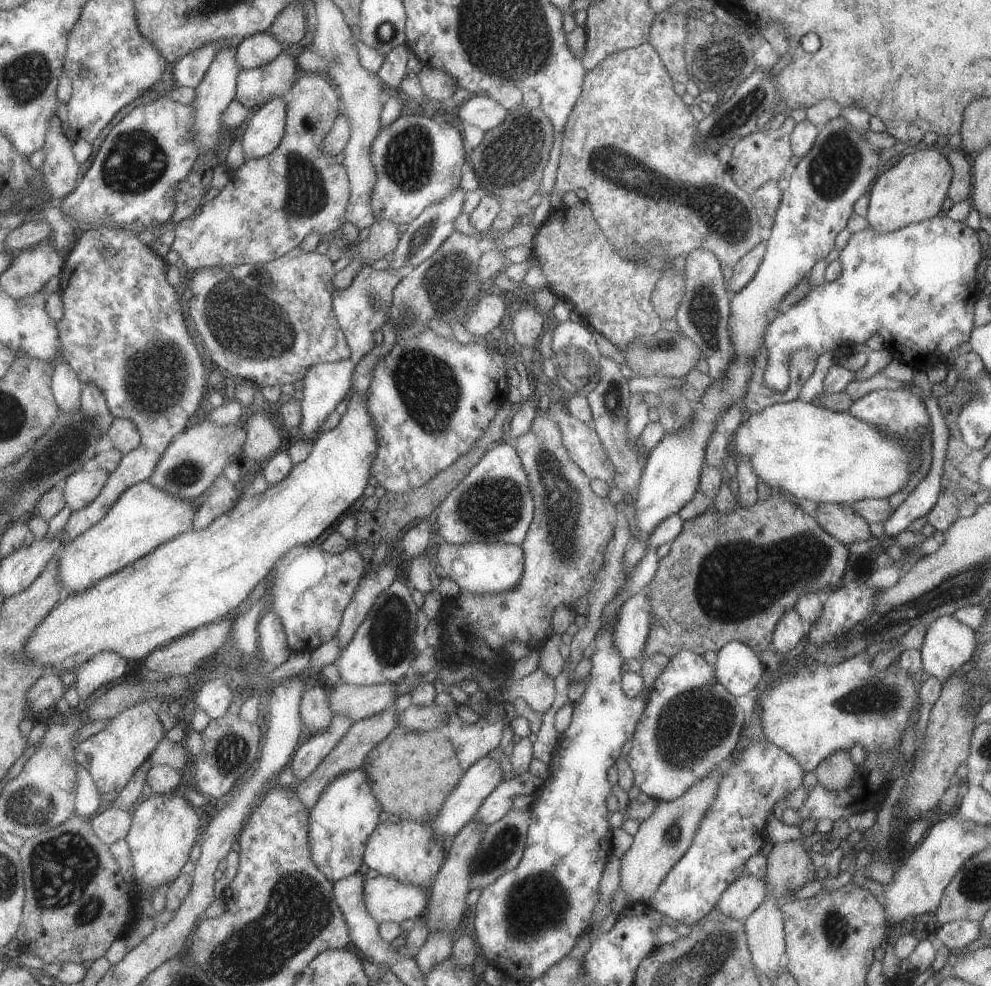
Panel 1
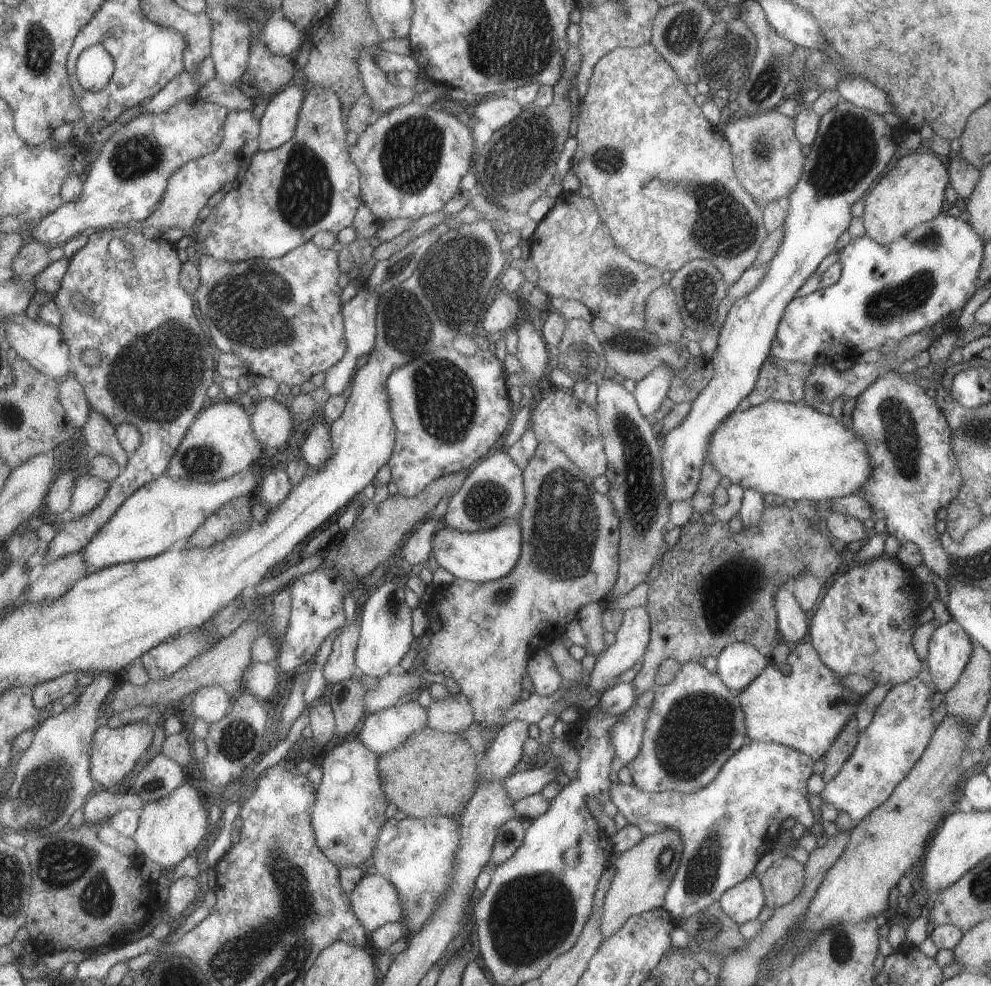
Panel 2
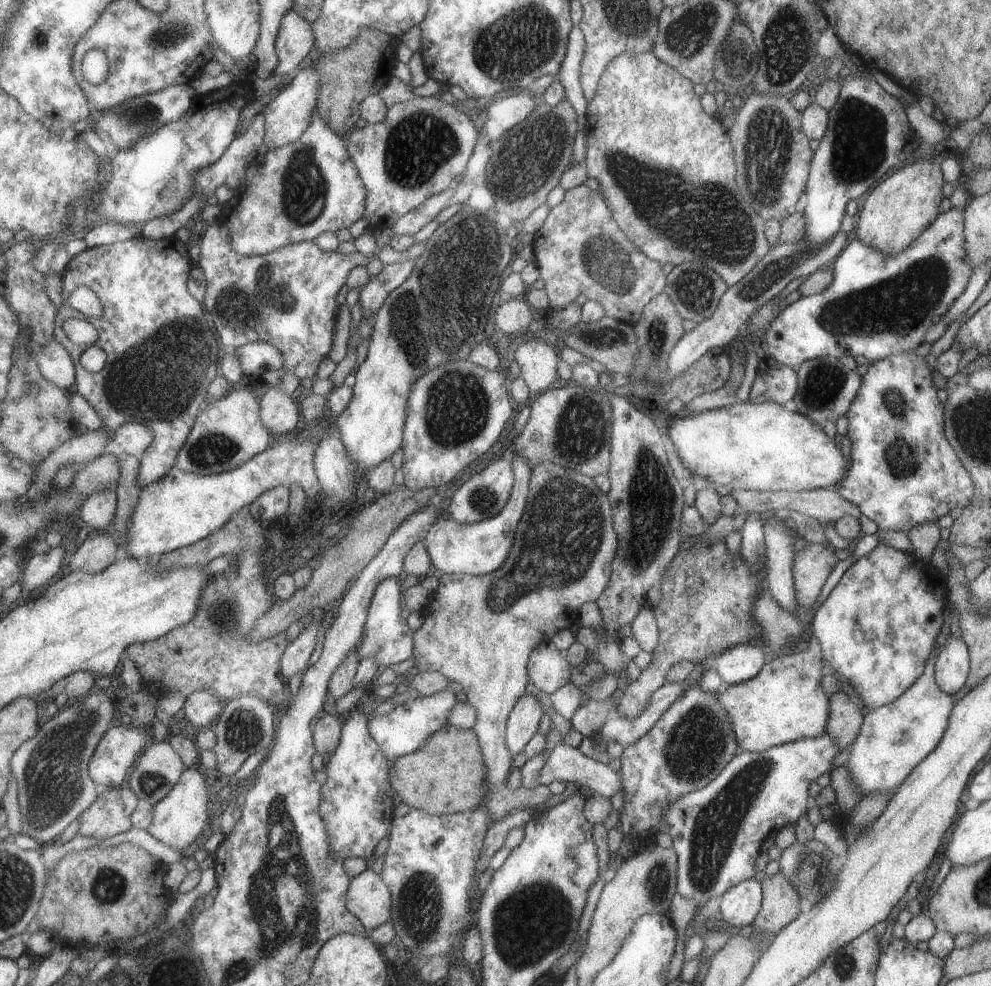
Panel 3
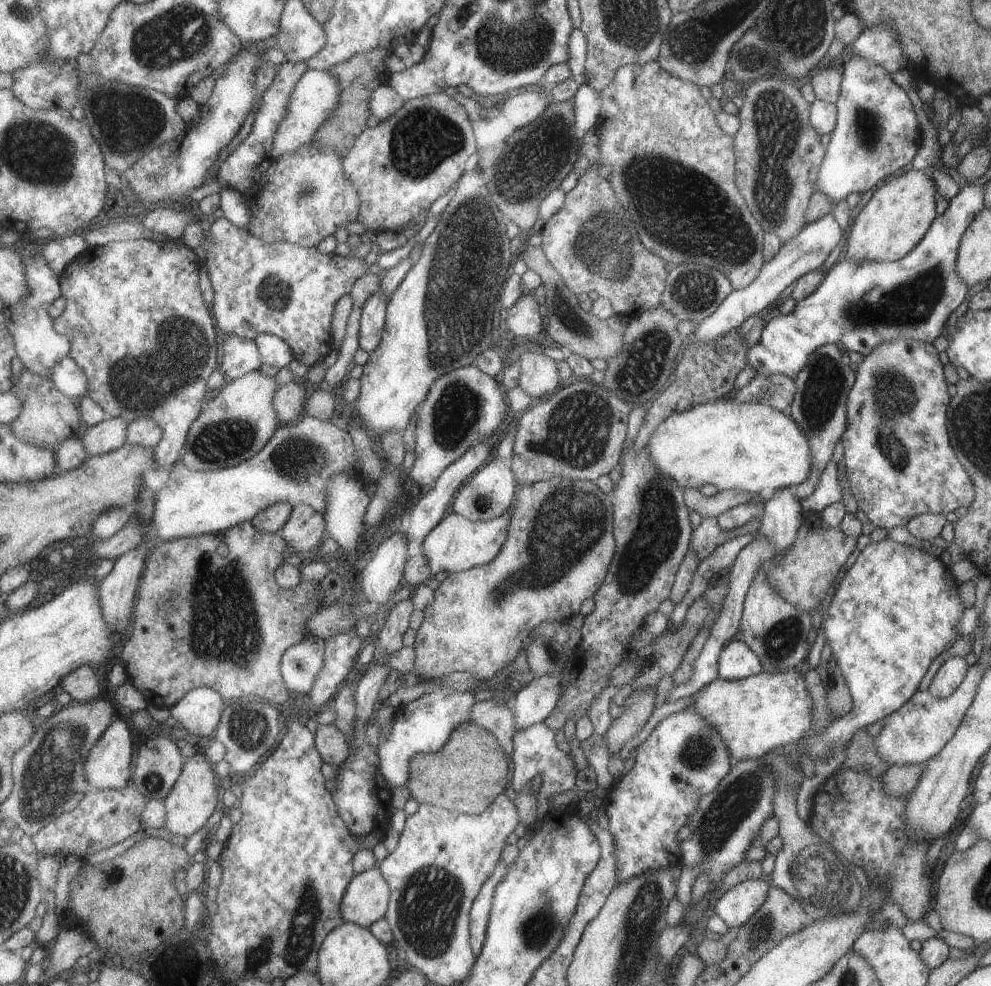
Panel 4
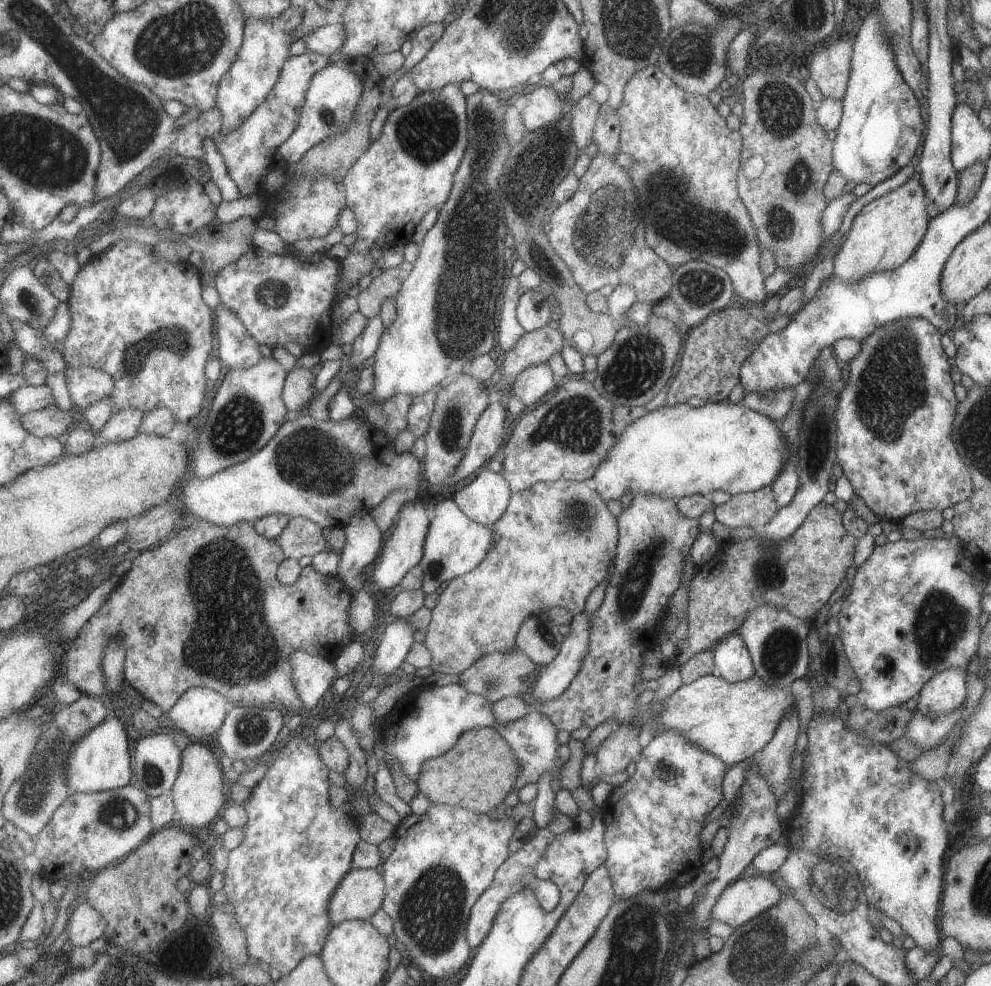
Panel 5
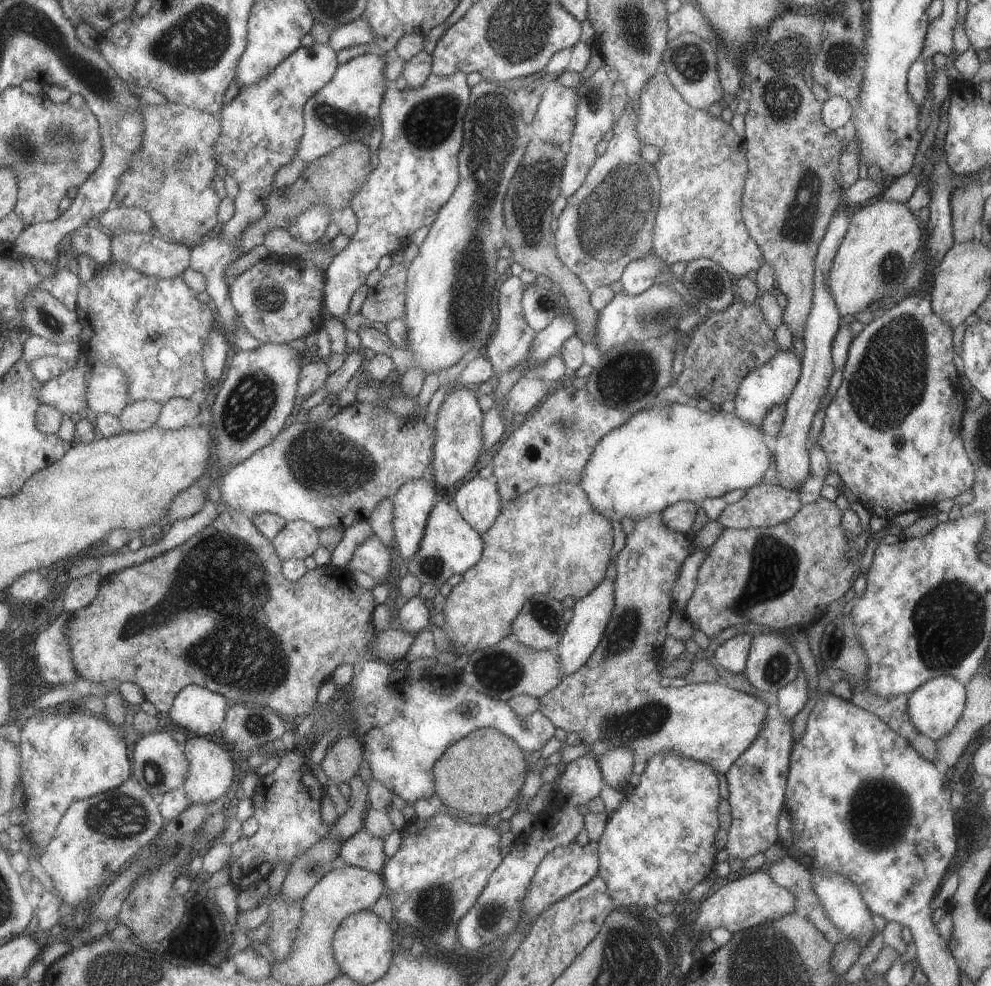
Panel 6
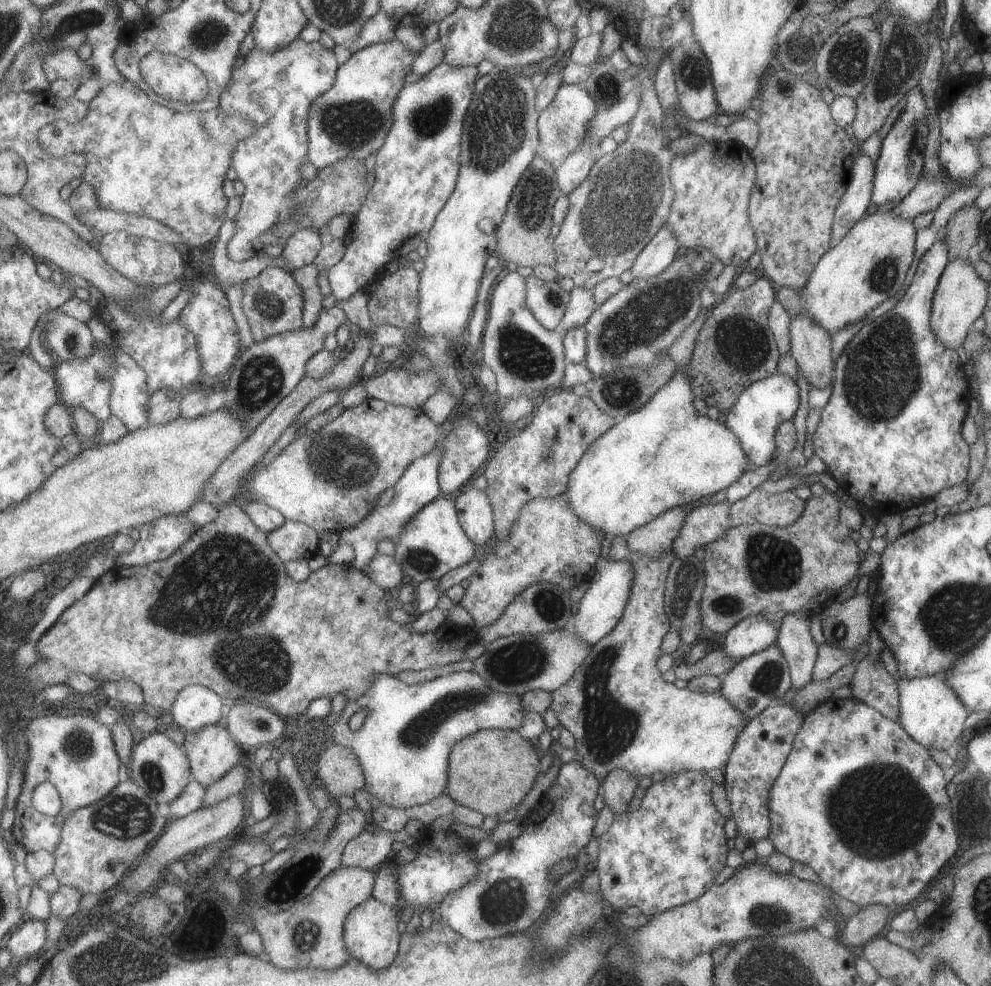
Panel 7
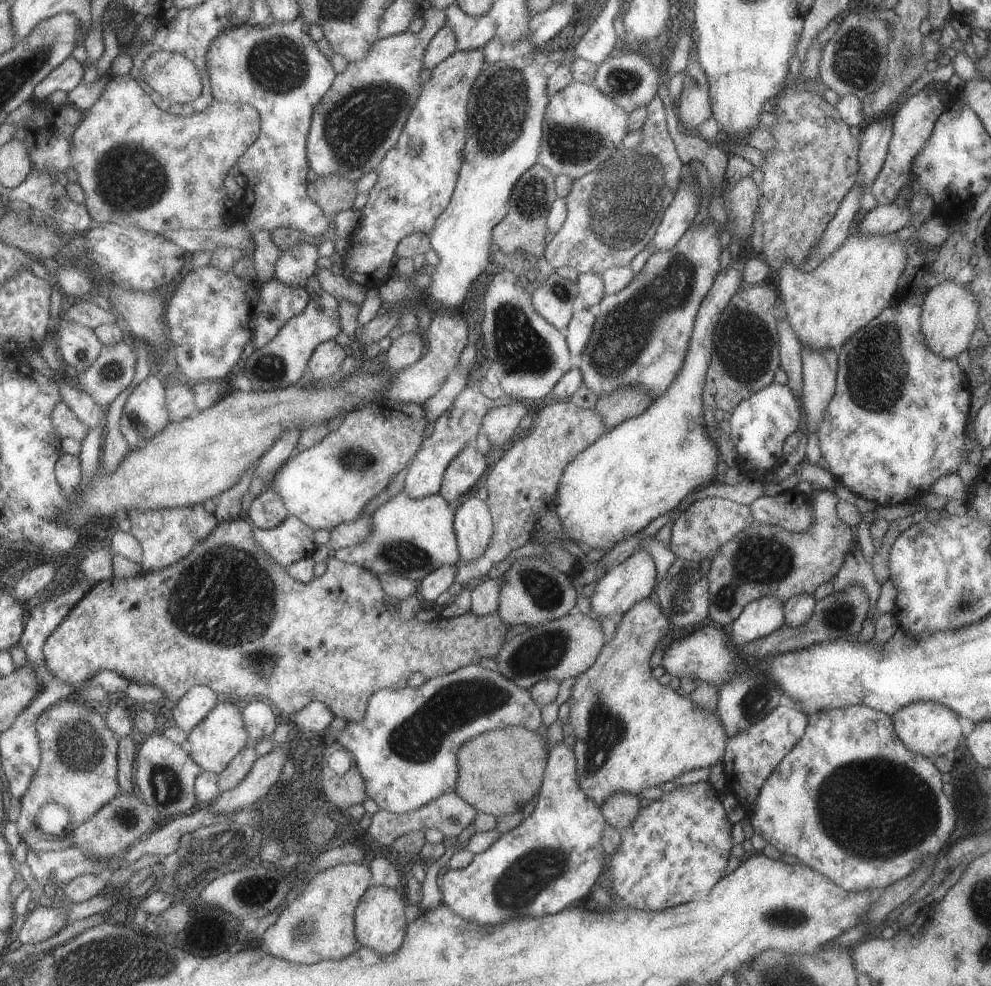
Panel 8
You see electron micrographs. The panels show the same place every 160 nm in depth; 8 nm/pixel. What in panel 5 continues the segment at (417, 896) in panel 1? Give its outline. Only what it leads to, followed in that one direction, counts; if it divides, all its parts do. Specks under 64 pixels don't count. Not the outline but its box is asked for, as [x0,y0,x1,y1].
[330,869,386,922]

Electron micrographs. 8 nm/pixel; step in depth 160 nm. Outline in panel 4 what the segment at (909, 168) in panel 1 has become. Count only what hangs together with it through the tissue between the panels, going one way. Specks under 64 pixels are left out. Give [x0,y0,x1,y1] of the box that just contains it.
[846,169,936,262]

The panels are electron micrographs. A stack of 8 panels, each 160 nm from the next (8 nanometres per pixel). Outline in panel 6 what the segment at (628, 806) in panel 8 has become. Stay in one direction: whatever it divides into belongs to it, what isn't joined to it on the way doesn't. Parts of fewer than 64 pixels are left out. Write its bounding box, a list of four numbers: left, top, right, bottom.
[598,747,633,792]

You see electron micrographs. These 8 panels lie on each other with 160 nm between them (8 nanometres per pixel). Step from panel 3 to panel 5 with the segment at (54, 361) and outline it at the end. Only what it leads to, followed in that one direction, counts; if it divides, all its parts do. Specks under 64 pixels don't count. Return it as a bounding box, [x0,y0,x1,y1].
[66,366,115,409]

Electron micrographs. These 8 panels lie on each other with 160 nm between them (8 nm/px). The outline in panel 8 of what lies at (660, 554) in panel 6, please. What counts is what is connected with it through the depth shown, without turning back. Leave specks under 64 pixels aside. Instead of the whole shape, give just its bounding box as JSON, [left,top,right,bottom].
[569,597,727,806]

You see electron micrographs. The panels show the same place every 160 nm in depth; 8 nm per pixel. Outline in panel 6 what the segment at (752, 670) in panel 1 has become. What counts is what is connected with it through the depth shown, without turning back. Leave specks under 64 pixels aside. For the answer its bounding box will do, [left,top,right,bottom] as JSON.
[712,633,752,674]

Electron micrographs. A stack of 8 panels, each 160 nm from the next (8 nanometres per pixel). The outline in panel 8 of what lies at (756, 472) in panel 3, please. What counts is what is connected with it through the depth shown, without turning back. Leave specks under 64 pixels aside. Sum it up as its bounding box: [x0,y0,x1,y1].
[552,256,745,552]

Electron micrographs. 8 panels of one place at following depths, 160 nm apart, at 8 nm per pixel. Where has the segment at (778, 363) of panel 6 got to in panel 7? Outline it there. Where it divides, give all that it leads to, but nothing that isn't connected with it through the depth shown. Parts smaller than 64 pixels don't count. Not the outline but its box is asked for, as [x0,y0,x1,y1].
[724,372,799,467]

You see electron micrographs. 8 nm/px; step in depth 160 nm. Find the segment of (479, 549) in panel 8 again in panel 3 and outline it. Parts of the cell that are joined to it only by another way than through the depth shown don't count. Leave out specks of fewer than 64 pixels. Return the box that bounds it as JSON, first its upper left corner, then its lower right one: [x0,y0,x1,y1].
[446,446,516,525]

